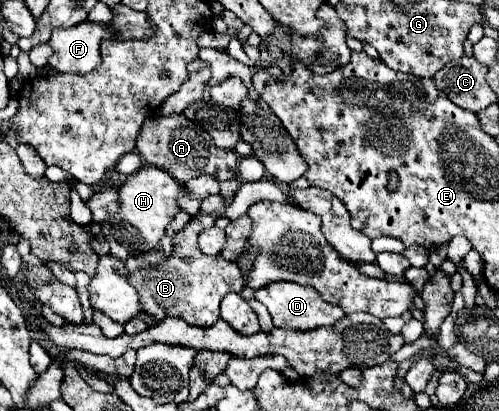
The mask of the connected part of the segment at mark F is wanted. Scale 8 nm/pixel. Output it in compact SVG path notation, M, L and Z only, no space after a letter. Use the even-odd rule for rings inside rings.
M81 22L73 28L55 28L49 40L53 56L47 64L61 74L71 72L83 76L99 68L99 44L109 36L113 36L113 32L101 28L97 22Z

